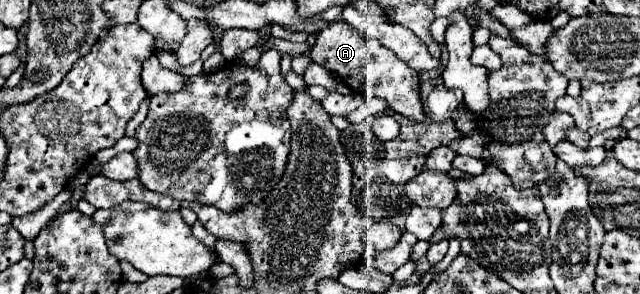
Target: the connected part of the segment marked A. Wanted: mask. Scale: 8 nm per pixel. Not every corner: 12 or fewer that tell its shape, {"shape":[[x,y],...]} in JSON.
{"shape":[[346,21],[310,57],[354,93],[424,121],[418,73]]}

